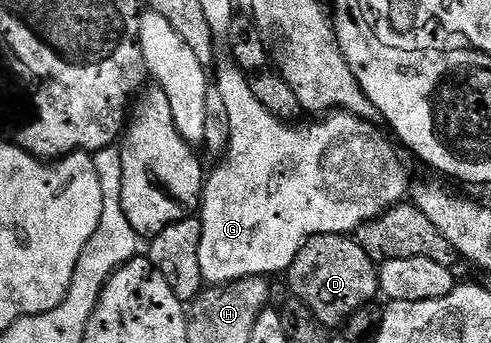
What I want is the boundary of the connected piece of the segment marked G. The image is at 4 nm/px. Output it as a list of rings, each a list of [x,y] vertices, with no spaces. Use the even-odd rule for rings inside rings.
[[[235,66],[222,69],[220,77],[217,80],[215,77],[214,80],[215,88],[220,91],[222,98],[226,101],[226,115],[230,118],[230,142],[222,156],[224,161],[213,172],[211,169],[207,173],[204,182],[204,195],[198,209],[198,219],[202,226],[202,242],[198,246],[198,264],[202,266],[202,278],[205,285],[208,286],[229,284],[247,276],[268,278],[271,277],[271,272],[287,273],[289,266],[298,254],[298,250],[302,250],[302,246],[307,240],[322,234],[355,233],[363,224],[377,220],[387,208],[401,203],[407,197],[404,195],[408,192],[408,168],[404,165],[403,158],[400,157],[401,149],[397,147],[393,137],[383,127],[380,127],[381,129],[375,128],[377,125],[373,121],[363,120],[361,116],[339,110],[317,119],[320,120],[317,124],[300,122],[293,126],[291,123],[279,120],[274,114],[270,114],[270,110],[266,110],[266,106],[262,106],[262,102],[258,102],[258,98],[254,98],[254,90],[250,90],[248,81],[249,77]]]

